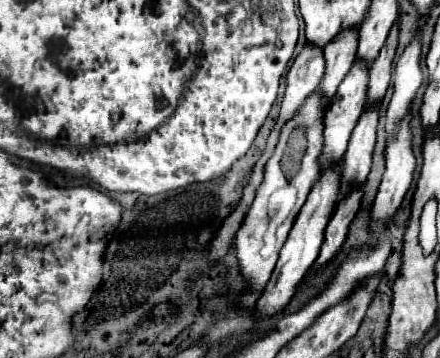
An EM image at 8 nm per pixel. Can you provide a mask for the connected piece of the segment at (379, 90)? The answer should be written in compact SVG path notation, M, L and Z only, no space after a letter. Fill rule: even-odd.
M394 24L388 34L388 44L384 44L384 48L380 50L380 56L376 58L376 64L372 64L372 68L370 68L366 104L364 104L366 108L378 104L386 94L386 88L390 84L390 68L394 62L396 46L398 46L398 26Z

